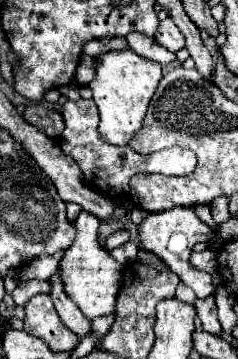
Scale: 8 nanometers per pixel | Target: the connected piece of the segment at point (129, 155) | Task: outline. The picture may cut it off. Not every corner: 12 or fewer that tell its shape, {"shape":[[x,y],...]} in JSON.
{"shape":[[90,99],[64,103],[58,145],[84,183],[126,197],[138,173],[188,175],[196,155],[118,149],[98,135]]}

